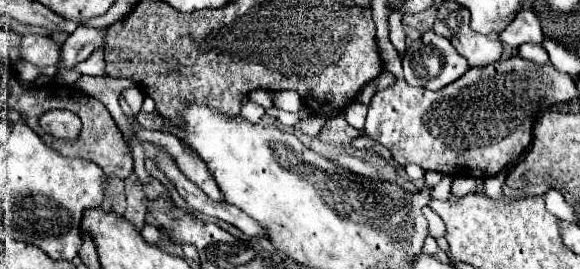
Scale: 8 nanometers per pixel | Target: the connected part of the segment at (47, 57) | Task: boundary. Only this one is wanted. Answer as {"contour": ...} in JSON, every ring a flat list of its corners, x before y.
{"contour":[[23,35,19,45,19,57,37,67,49,67,57,63,59,45,43,35]]}

